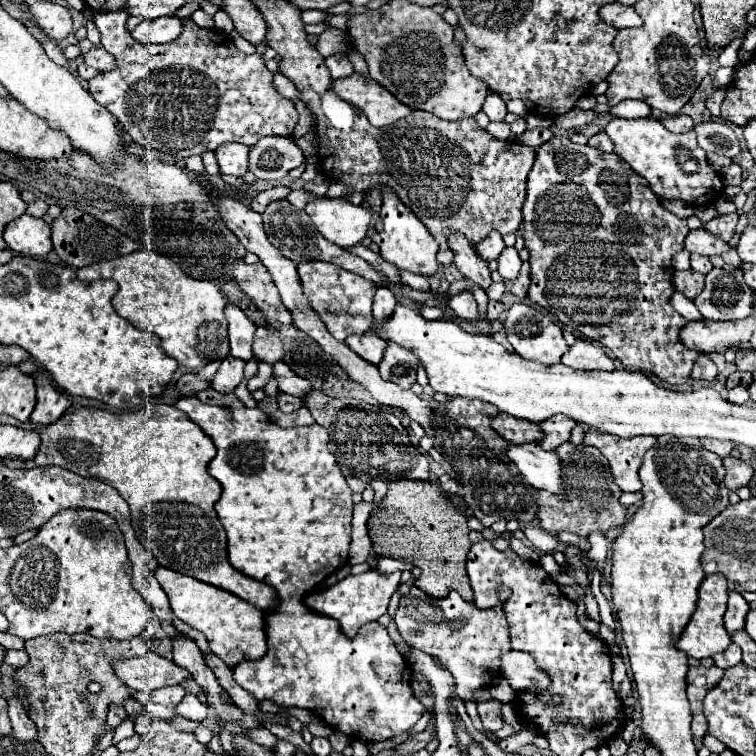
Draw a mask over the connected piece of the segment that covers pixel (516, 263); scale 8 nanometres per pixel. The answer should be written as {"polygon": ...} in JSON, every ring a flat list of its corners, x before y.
{"polygon":[[505,248,501,252,501,256,497,258,497,262,499,262,497,272,503,276,503,280,515,280,519,276,521,258,519,258,519,254,517,254,515,248]]}

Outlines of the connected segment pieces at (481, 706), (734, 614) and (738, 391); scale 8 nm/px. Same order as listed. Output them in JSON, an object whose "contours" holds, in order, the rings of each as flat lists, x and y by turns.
{"contours":[[[489,700,489,702,479,702,477,704,477,712,479,718,483,722,483,728,487,732,497,732,499,728,503,728,503,720,501,720,501,702,497,700]],[[731,592,729,594,729,604,727,604,727,612,723,616,723,622,725,622,725,630,729,634,737,632,737,630,743,630,743,624,745,624,745,616,749,612,749,604,745,602,745,598,737,592]],[[735,386,729,390,729,402,745,404,749,400,749,390,745,386]]]}

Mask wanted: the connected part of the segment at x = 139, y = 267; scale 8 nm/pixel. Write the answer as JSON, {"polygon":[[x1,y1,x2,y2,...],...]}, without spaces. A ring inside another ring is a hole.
{"polygon":[[137,250,127,256,119,256,115,260,107,262,95,262,83,268,77,268,77,278,79,280,99,280,99,278,109,278,119,284,119,292,113,298,113,308,115,312,129,320,133,326,141,330,149,330,159,336,161,348,175,358,181,366,189,370,201,370,205,364,213,360,223,360,229,356,229,340,227,340,227,320,225,320,225,306,227,298,223,292,213,284,213,282,203,282,187,276,169,256,161,256,151,250]]}

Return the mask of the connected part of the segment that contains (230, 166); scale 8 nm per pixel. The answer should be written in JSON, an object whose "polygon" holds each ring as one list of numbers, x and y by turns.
{"polygon":[[231,142,231,144,221,144,215,150,217,156,217,164,221,174,233,174,233,176,243,176,247,172,247,156,249,156,249,148,245,148,243,144]]}

